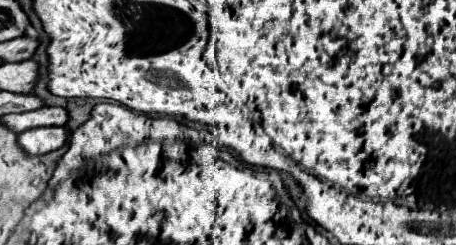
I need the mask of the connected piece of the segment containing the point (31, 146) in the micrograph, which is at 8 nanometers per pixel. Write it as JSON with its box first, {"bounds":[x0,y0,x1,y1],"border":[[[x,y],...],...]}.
{"bounds":[18,127,66,155],"border":[[[36,127],[18,135],[18,147],[28,155],[44,155],[56,151],[66,141],[64,127]]]}

